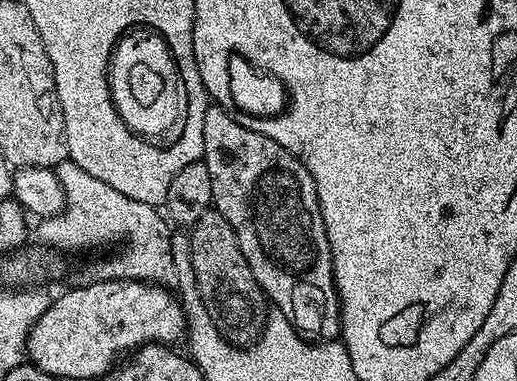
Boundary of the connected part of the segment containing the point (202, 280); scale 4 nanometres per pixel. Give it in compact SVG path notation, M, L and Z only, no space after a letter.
M211 208L196 219L196 223L189 226L190 262L196 279L196 287L208 315L218 324L218 332L231 345L245 347L255 341L262 333L268 316L268 298L266 293L256 283L256 275L252 275L252 267L248 267L248 259L244 259L244 251L240 251L240 243L236 239L236 231L232 231L232 223L220 215L220 211Z

